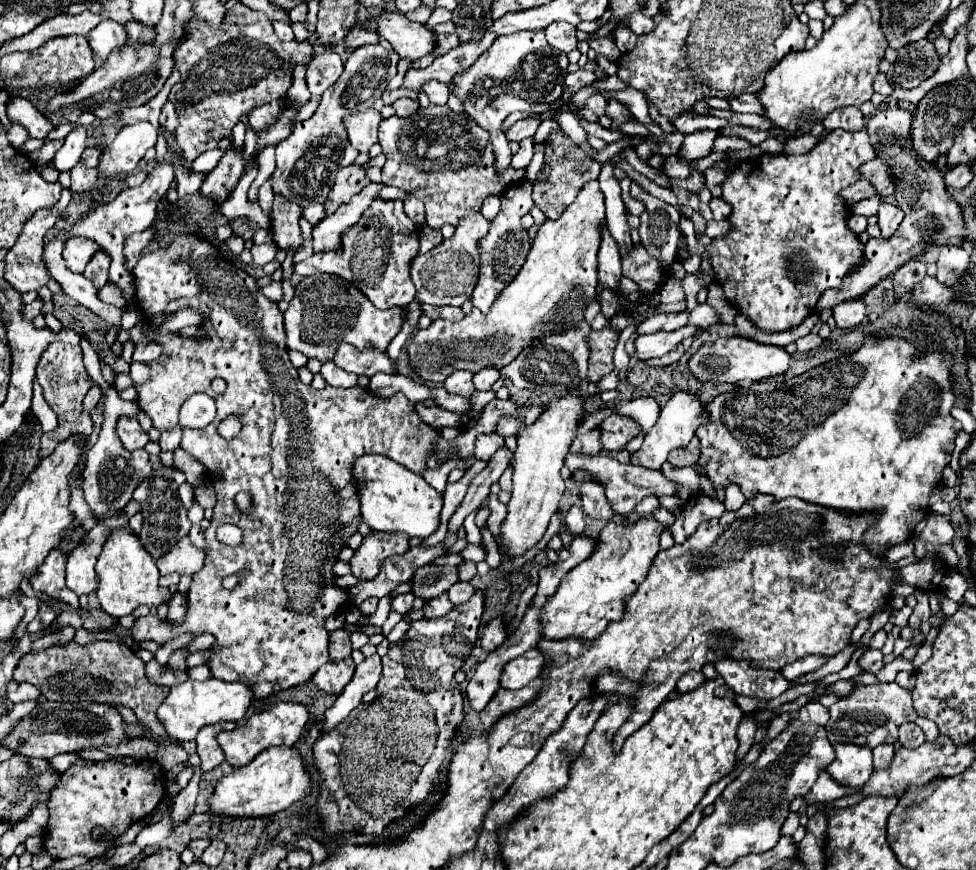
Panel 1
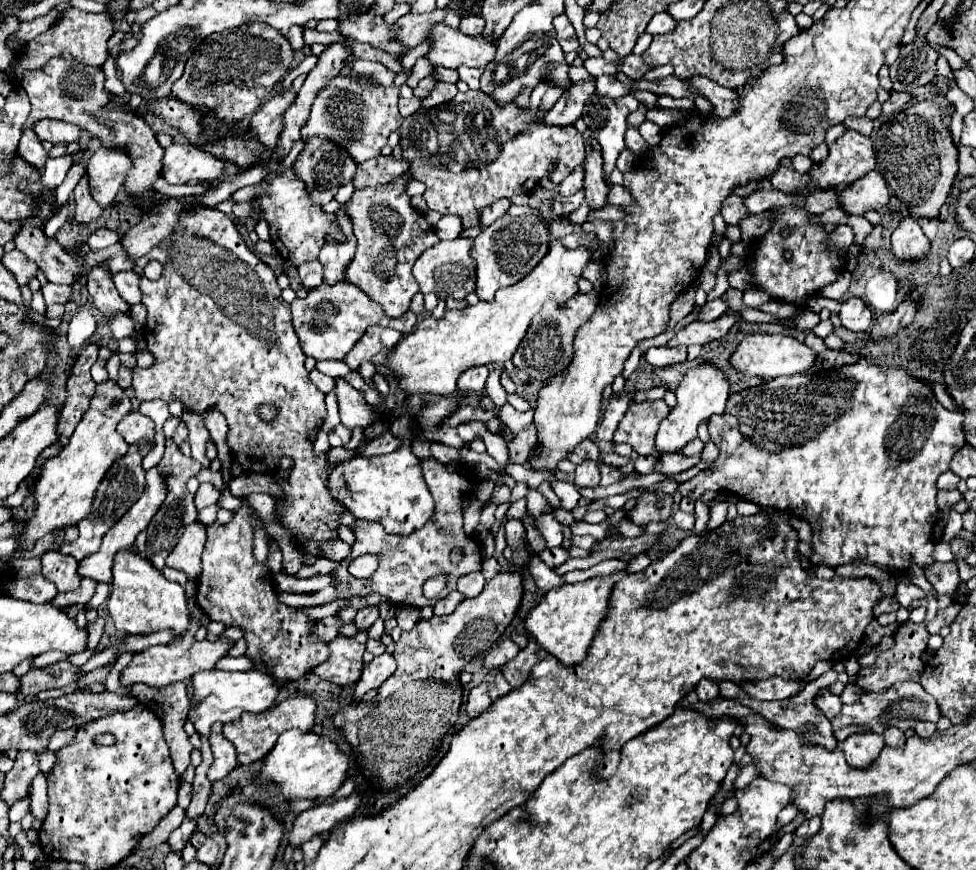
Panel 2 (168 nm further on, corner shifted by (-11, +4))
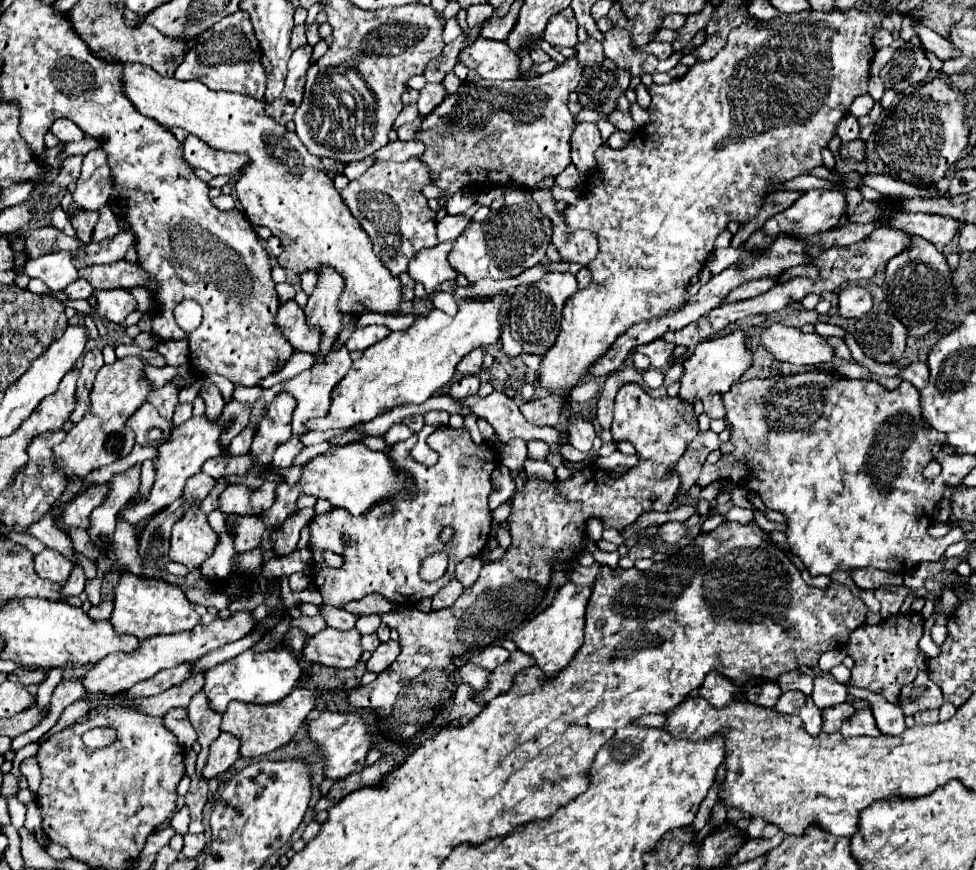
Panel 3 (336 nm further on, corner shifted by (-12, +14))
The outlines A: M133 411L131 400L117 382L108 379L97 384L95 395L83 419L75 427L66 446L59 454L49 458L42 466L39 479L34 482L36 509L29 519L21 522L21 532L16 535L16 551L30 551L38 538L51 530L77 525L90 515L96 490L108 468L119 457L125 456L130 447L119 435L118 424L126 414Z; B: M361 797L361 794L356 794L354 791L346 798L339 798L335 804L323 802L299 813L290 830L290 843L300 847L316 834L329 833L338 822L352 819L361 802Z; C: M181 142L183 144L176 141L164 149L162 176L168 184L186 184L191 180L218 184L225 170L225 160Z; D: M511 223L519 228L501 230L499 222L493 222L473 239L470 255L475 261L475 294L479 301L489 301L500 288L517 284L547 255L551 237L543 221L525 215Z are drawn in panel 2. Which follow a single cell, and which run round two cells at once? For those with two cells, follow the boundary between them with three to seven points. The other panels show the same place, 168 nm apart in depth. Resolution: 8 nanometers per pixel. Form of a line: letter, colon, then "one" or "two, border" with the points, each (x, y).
A: one
B: one
C: one
D: one

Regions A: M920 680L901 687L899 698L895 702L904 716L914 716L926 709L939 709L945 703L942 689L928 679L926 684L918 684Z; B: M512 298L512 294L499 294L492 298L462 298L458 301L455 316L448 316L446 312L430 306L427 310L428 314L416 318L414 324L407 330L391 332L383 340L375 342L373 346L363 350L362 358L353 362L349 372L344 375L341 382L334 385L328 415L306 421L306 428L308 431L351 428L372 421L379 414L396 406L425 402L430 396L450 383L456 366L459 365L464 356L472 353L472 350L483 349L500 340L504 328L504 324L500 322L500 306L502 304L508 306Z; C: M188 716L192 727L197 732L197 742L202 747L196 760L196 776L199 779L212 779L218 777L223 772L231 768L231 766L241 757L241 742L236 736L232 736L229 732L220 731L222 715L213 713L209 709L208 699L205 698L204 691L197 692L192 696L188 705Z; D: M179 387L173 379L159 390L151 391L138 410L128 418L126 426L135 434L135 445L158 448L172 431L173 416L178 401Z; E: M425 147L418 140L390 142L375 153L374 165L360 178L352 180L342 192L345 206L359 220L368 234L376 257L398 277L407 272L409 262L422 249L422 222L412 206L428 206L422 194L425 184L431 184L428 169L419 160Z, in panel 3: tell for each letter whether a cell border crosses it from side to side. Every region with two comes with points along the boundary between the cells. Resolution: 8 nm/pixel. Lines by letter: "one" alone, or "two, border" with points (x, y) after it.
A: one
B: one
C: two, border (221, 731), (209, 745), (207, 760), (201, 770), (203, 778)
D: two, border (147, 401), (159, 413), (172, 426)
E: two, border (418, 157), (411, 157), (399, 162), (396, 160), (377, 160)

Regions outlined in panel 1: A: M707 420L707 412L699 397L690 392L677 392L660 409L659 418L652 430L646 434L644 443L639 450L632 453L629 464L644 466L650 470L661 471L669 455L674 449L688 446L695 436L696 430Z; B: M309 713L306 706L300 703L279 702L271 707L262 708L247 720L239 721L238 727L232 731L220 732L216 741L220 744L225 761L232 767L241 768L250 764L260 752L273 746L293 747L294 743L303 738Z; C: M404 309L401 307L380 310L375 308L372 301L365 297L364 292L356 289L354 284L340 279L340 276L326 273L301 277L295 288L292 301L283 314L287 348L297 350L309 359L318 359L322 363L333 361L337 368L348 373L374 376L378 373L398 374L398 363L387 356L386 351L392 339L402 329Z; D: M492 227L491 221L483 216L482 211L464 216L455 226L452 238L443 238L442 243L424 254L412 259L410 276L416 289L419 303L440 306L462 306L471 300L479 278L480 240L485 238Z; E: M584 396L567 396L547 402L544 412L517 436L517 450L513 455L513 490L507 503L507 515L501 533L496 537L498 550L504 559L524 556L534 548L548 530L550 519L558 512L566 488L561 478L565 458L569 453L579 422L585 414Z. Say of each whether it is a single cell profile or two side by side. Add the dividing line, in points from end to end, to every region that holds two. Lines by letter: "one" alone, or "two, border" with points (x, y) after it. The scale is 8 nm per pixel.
A: one
B: one
C: two, border (385, 353), (370, 348), (361, 349), (355, 345), (343, 342), (336, 349), (333, 361)
D: one
E: one

